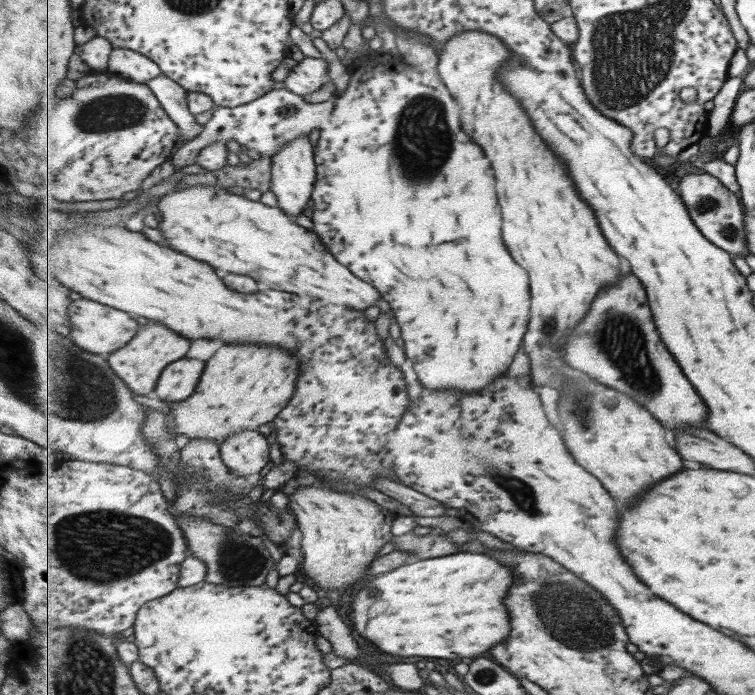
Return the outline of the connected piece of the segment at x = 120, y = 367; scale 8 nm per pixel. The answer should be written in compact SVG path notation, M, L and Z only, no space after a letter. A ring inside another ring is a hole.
M151 322L151 324L143 326L141 332L125 348L121 348L108 356L108 361L110 367L128 385L133 394L144 395L156 391L163 370L171 362L185 358L189 354L189 348L191 348L191 342L187 338L181 338L171 328L167 328L159 322Z

